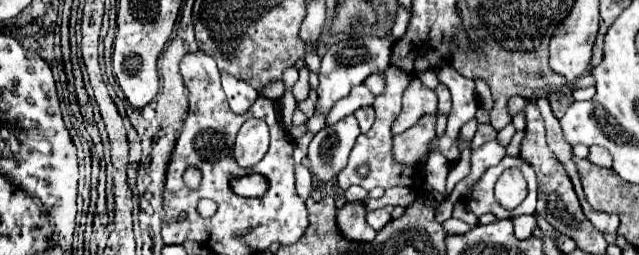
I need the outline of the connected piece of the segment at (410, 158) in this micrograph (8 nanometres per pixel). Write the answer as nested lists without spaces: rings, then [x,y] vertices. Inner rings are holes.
[[[425,114],[413,128],[395,136],[395,140],[393,140],[395,142],[395,146],[393,146],[395,158],[409,166],[423,164],[425,156],[429,156],[427,146],[433,138],[435,138],[435,116]]]

